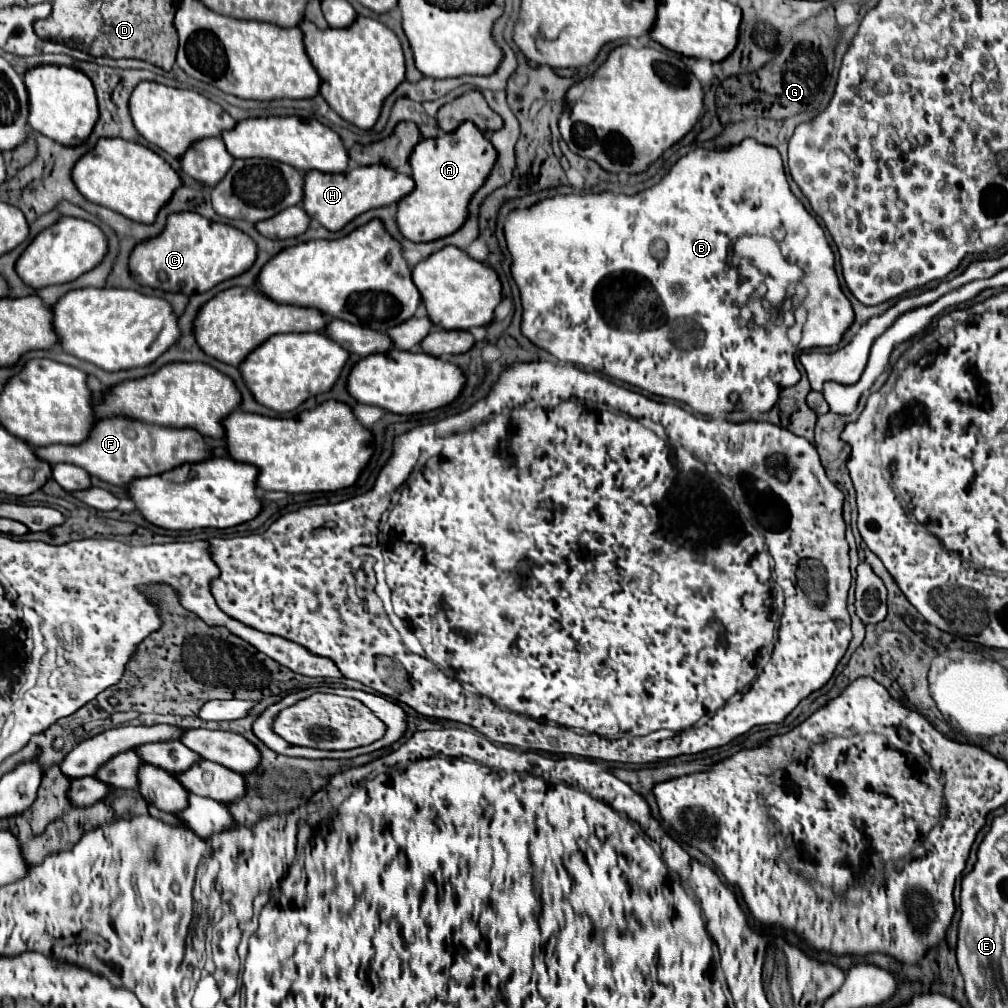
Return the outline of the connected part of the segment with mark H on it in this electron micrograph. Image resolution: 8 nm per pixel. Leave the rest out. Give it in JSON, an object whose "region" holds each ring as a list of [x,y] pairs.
{"region":[[[367,165],[355,167],[343,173],[321,173],[321,171],[307,171],[305,173],[305,187],[303,187],[303,209],[305,213],[319,221],[329,231],[339,231],[347,221],[353,217],[383,205],[393,205],[411,189],[415,187],[409,175],[401,175],[395,169],[385,169],[385,165]]]}

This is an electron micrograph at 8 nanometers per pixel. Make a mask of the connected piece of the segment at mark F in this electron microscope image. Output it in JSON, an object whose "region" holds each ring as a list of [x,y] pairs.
{"region":[[[101,419],[93,425],[89,437],[77,445],[35,447],[35,455],[51,465],[71,463],[113,485],[127,485],[135,477],[157,475],[181,463],[195,463],[209,457],[209,447],[195,429],[173,429],[143,425],[129,419]]]}

